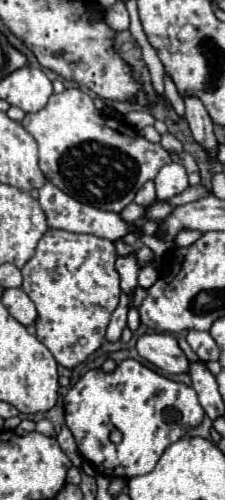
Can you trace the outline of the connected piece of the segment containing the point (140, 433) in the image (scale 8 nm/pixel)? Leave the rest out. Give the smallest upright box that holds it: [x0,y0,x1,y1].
[64,358,204,478]

